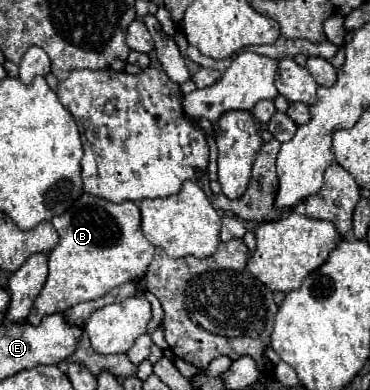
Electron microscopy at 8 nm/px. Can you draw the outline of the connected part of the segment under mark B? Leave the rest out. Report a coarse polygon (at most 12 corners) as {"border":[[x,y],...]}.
{"border":[[84,193],[60,241],[30,325],[146,273],[138,205]]}

